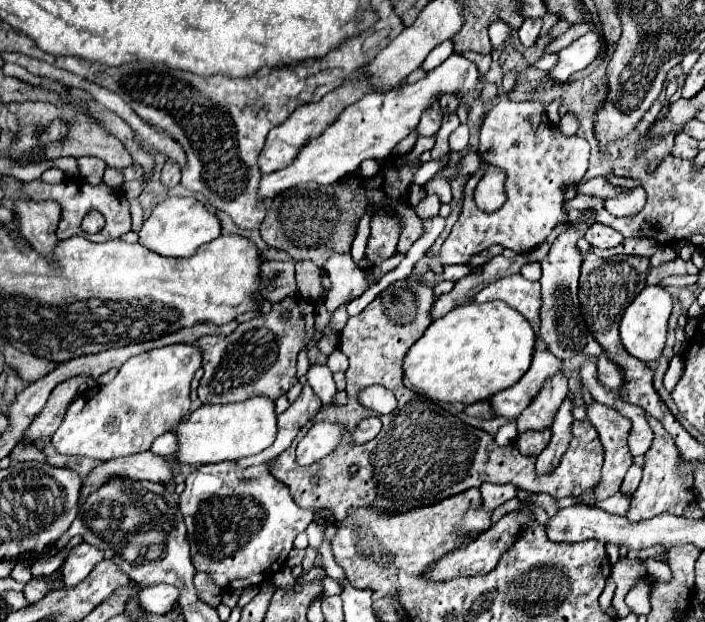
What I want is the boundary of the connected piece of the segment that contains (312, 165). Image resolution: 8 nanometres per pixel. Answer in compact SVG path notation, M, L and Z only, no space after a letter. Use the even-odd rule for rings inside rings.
M453 53L439 67L429 71L425 79L413 85L403 85L401 89L389 93L369 93L361 97L355 105L349 105L339 115L339 119L335 119L317 139L311 139L299 151L299 155L289 167L277 173L263 175L257 189L257 199L269 203L283 191L309 181L315 181L319 185L331 185L341 177L345 177L347 173L355 171L361 165L361 161L387 157L401 139L405 139L411 131L415 131L421 113L431 105L435 97L443 93L467 93L477 89L477 85L479 85L477 65Z

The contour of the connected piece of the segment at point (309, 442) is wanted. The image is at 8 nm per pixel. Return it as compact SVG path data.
M315 423L305 437L299 441L296 460L300 466L307 466L333 453L345 435L341 423Z

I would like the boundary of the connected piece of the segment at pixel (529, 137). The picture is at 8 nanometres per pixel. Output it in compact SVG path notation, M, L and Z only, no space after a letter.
M501 99L489 109L481 127L479 157L483 163L501 167L507 173L509 203L525 195L525 215L505 215L503 209L493 213L481 211L473 201L473 193L485 171L475 171L465 185L461 215L439 251L443 265L467 265L473 255L489 249L491 245L501 245L523 255L541 245L557 225L567 225L563 187L583 177L583 169L587 169L589 161L589 143L579 135L563 135L559 123L549 119L545 107L547 105L543 101L515 103L511 99Z

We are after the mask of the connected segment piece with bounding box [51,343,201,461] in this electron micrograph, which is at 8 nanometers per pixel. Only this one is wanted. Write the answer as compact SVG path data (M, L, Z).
M185 343L131 357L111 383L95 385L73 401L51 443L59 453L85 455L97 461L147 451L161 433L171 431L173 423L189 413L191 379L199 367L201 351Z

